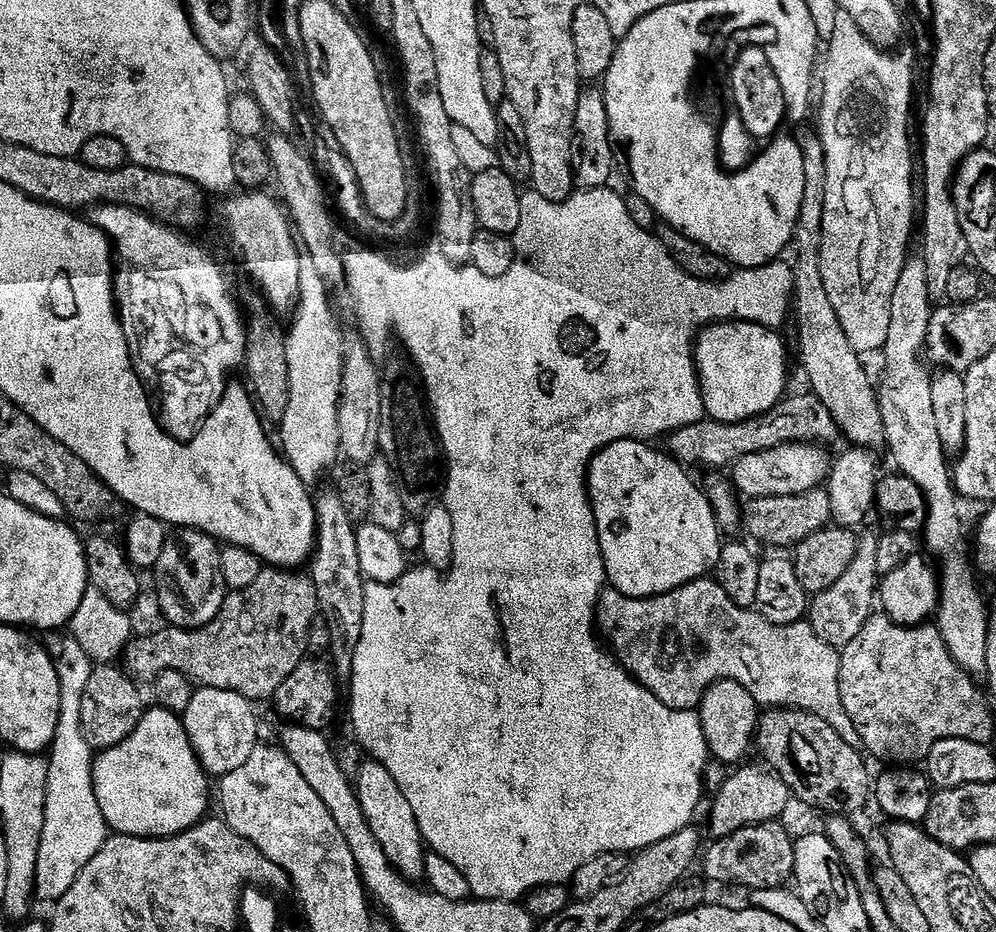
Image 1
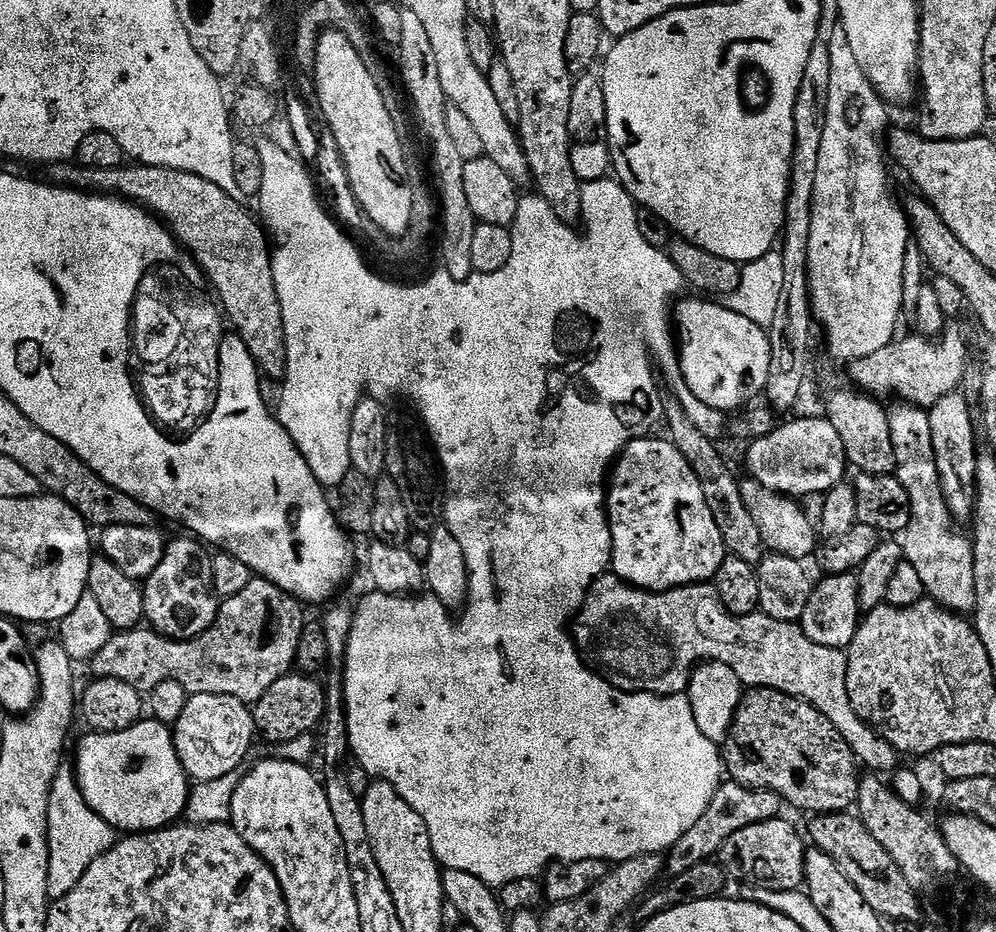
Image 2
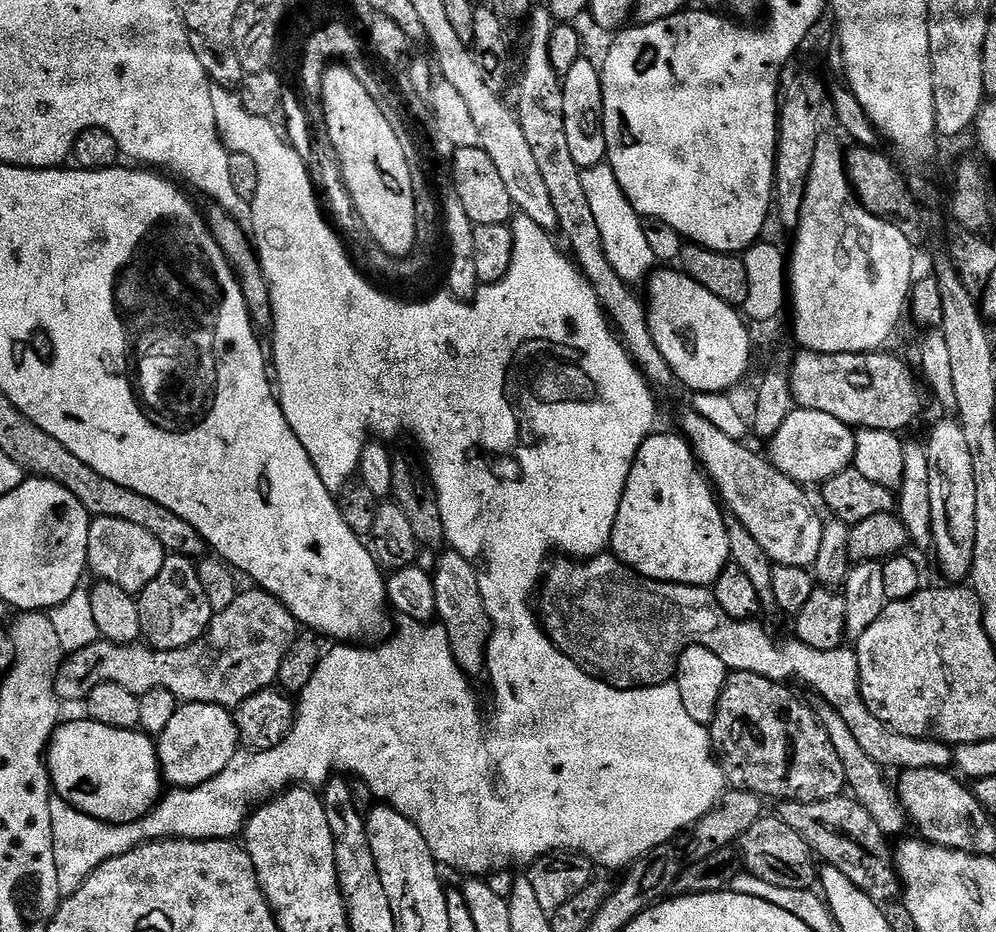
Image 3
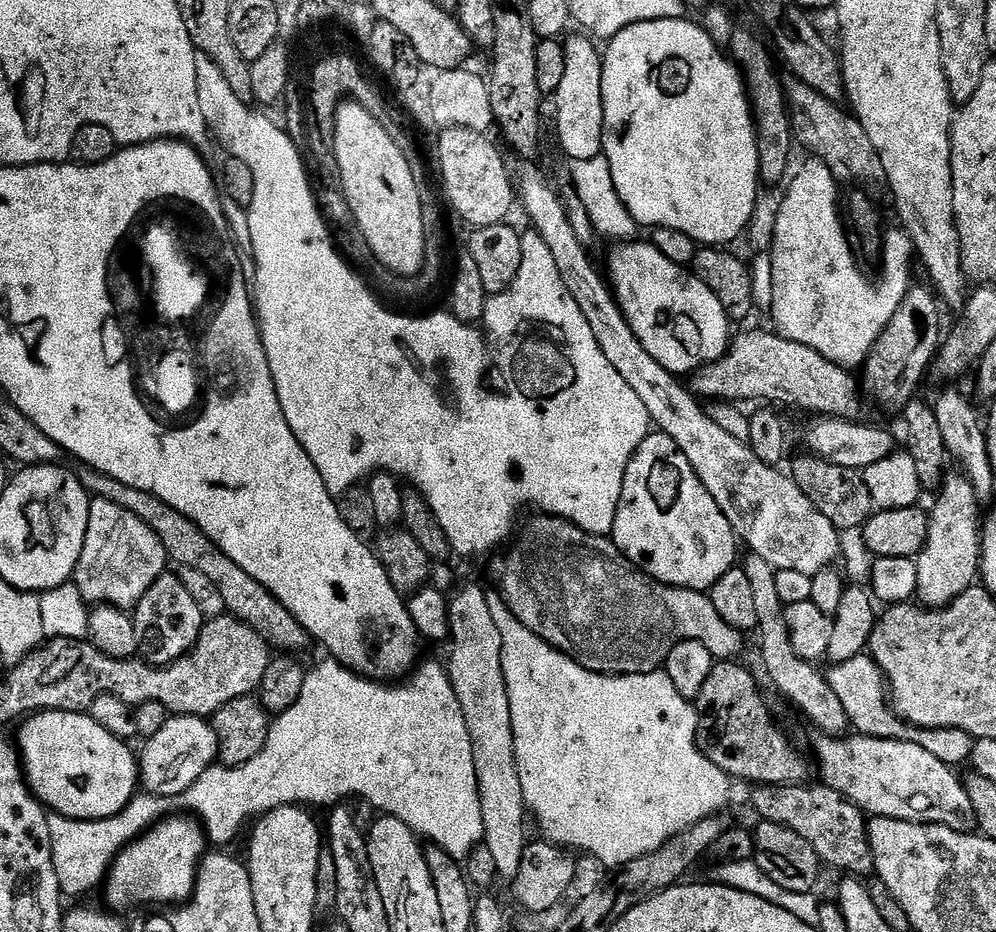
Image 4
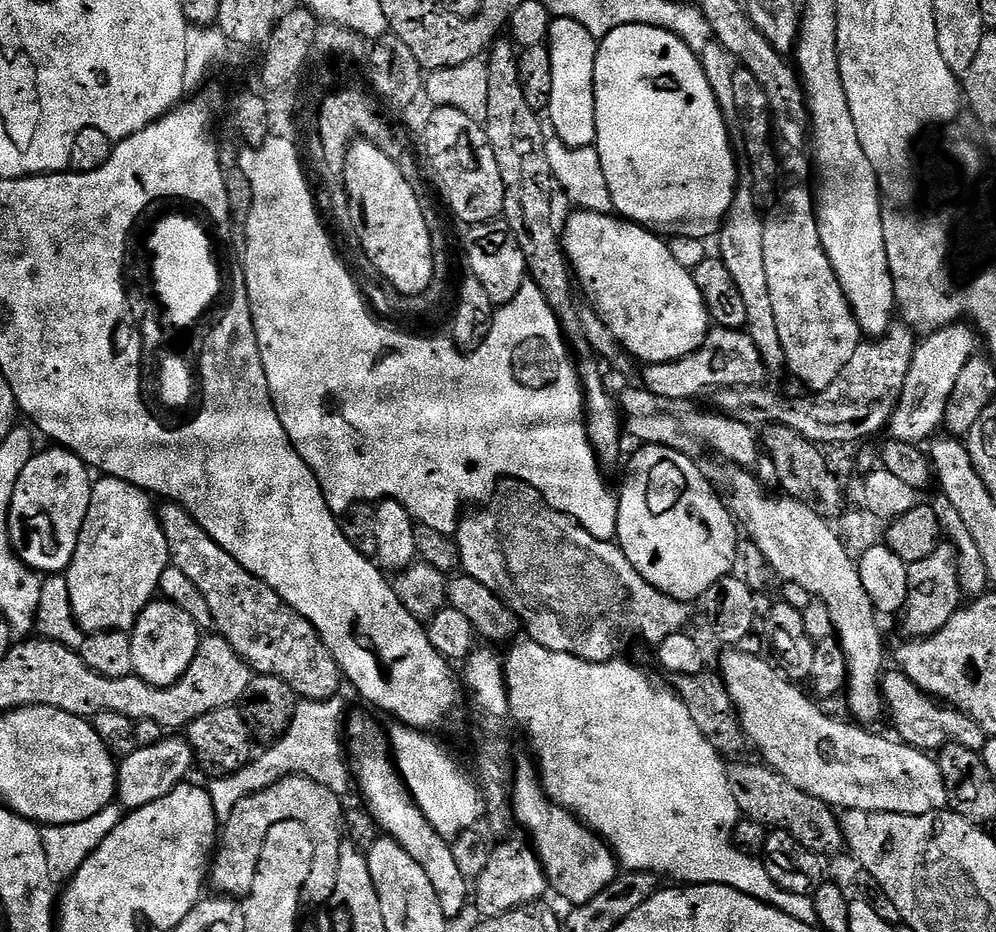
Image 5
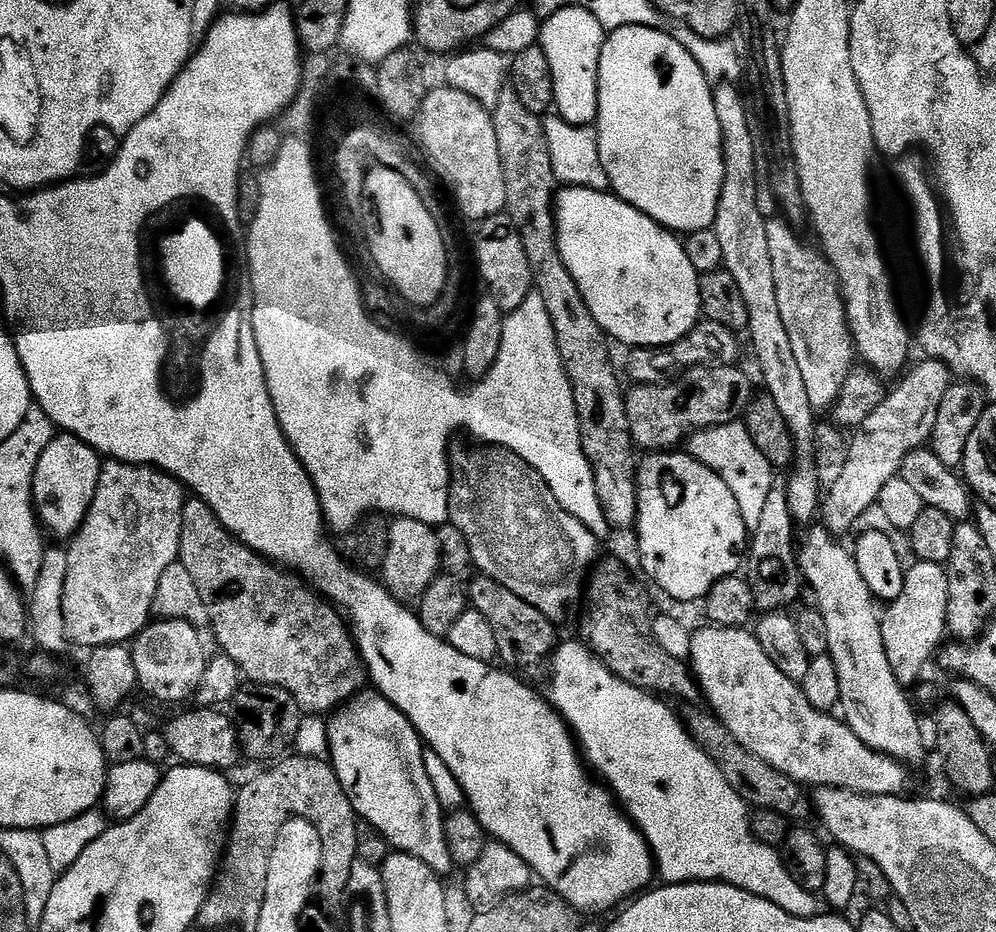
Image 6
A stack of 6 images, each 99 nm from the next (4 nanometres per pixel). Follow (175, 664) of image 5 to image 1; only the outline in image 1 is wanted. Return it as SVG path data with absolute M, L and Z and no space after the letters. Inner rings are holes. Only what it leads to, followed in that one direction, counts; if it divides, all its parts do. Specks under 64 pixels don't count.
M195 528L177 531L162 550L162 558L158 558L154 569L156 575L156 600L160 603L160 612L167 623L173 628L201 628L210 623L222 610L224 597L228 595L228 588L222 578L220 554L222 548L216 537L207 536L205 532L197 532Z

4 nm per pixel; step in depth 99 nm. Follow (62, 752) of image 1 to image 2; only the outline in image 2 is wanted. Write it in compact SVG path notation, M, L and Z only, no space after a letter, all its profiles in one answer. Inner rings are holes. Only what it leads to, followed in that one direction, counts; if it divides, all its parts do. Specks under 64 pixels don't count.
M61 767L54 778L50 798L48 799L48 853L50 854L50 870L46 878L49 901L61 900L90 870L90 862L94 862L102 854L111 850L118 839L117 829L112 828L105 820L85 802L76 782L76 773L71 767Z

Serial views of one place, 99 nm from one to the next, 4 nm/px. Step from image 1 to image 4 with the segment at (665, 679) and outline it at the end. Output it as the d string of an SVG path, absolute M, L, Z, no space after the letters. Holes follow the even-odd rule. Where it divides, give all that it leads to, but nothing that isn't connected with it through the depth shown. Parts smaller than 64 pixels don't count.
M540 514L537 517L537 520L529 522L528 529L524 532L525 538L528 539L524 544L524 557L516 556L513 560L506 561L500 568L501 593L499 592L499 595L511 613L531 633L538 634L546 640L551 648L556 648L562 654L566 654L571 660L578 662L586 670L596 672L600 676L615 676L617 678L649 676L652 672L661 671L667 665L670 650L674 650L674 646L678 646L687 640L690 642L702 642L702 646L706 646L706 650L710 650L713 661L716 662L732 662L743 654L744 640L746 640L745 633L738 631L734 626L730 626L730 622L722 622L722 614L718 614L718 610L714 610L714 602L711 595L704 592L696 592L692 588L675 588L669 584L653 580L643 570L630 563L622 554L619 546L612 543L608 536L593 536L591 532L583 532L576 524L569 524L568 521L561 520L559 516ZM871 655L856 656L842 664L832 664L829 669L826 675L830 686L834 686L834 694L838 694L838 699L846 709L851 727L859 735L875 737L878 740L910 741L911 744L929 751L934 758L953 768L959 767L962 763L965 765L971 759L975 739L964 731L954 731L952 728L915 728L897 716L888 697L884 672L876 665Z

